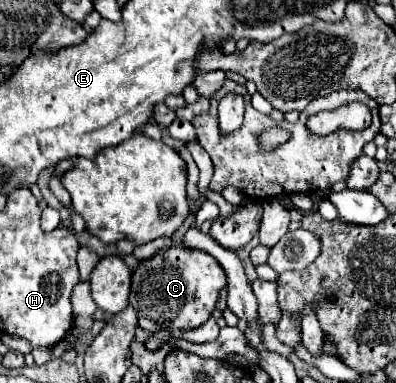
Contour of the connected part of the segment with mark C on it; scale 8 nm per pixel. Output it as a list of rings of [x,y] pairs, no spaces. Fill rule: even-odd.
[[[186,246],[158,250],[152,258],[142,260],[132,272],[130,304],[138,312],[138,324],[144,330],[156,328],[198,328],[204,324],[216,306],[218,292],[226,286],[224,268],[208,254]]]

